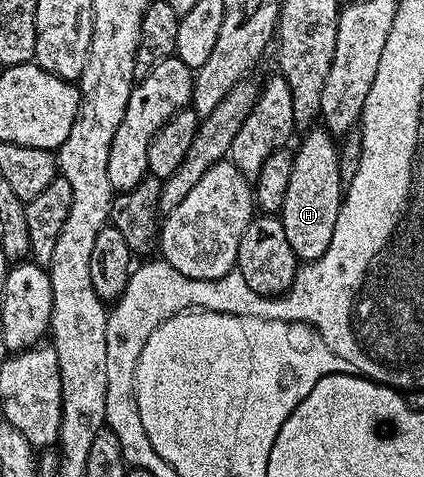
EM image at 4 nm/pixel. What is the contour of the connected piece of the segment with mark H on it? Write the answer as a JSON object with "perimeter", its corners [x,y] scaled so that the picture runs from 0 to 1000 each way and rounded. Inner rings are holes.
{"perimeter":[[[729,268],[712,281],[719,283],[710,300],[696,306],[686,386],[677,386],[677,411],[667,411],[658,455],[696,537],[724,551],[752,545],[752,537],[771,528],[771,512],[781,512],[790,461],[804,442],[809,392],[800,377],[800,306],[788,283],[764,268]]]}

